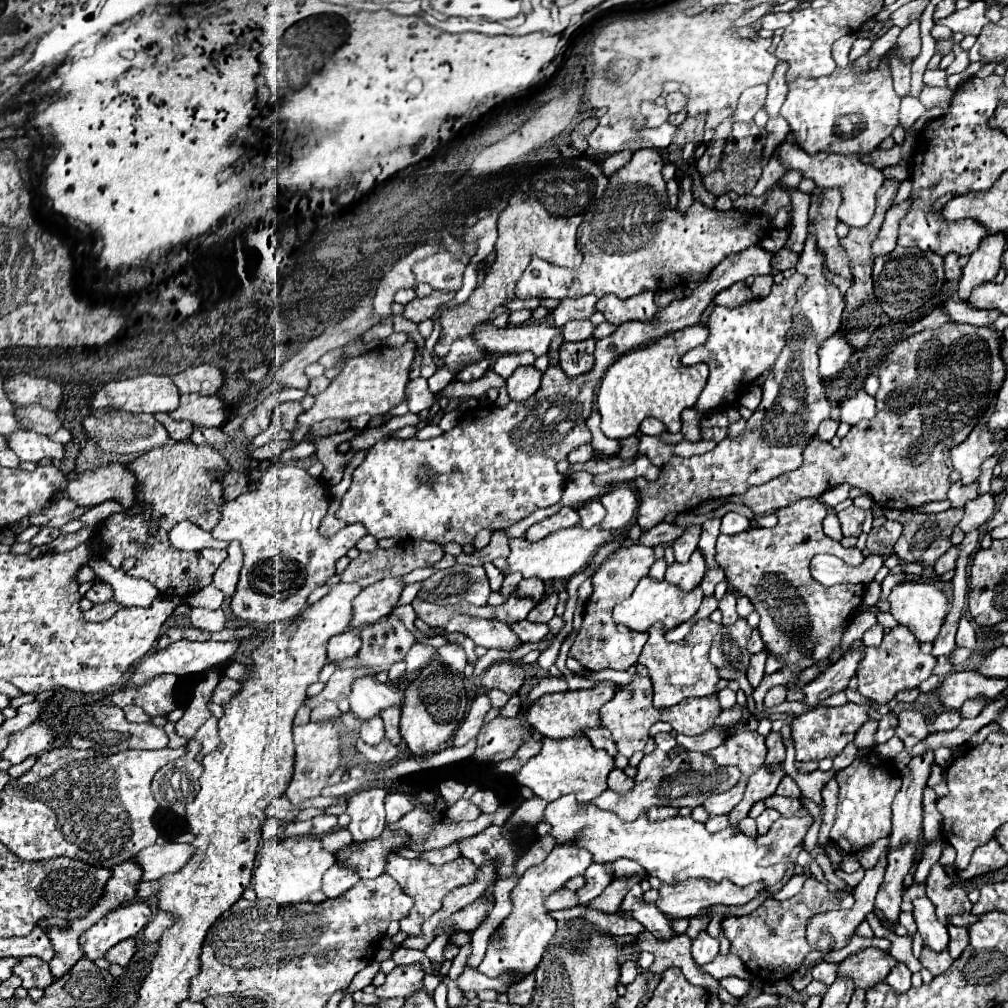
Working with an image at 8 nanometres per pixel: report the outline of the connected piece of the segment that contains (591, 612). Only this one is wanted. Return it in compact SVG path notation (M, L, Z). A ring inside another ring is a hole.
M640 544L624 546L624 548L618 548L592 576L594 592L586 602L582 628L576 636L574 646L570 648L570 656L574 656L586 670L592 670L592 672L598 672L604 668L628 670L632 664L636 664L640 650L648 640L648 632L634 632L626 626L616 624L612 620L612 608L634 592L636 584L640 582L642 576L648 574L654 560L656 560L654 550L648 546L640 546Z

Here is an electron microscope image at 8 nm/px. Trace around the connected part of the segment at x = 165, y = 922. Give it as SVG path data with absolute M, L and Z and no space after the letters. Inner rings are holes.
M158 910L156 918L152 918L150 924L148 924L146 930L144 930L144 940L146 940L146 942L158 942L160 936L162 936L162 932L164 932L172 922L174 922L174 920L168 918L166 912Z

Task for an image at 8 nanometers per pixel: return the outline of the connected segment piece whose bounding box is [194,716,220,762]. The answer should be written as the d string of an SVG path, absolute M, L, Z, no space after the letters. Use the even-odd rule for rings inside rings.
M210 716L200 728L198 728L198 732L194 734L194 740L196 742L200 742L202 744L202 752L198 754L198 762L206 756L206 754L210 754L210 752L214 752L218 746L220 746L220 738L218 738L218 728L216 728L216 718L214 716Z

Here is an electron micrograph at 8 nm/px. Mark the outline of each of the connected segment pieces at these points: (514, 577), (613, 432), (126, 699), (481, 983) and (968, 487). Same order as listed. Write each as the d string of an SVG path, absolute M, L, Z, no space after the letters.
M510 574L510 576L506 576L504 578L504 582L502 582L502 588L498 590L502 596L510 596L514 590L516 590L516 586L518 586L518 582L522 580L522 576L520 574Z
M694 324L694 326L688 326L684 330L678 330L674 334L666 334L662 338L658 338L656 342L648 344L648 346L642 346L622 358L618 358L610 368L608 372L604 374L602 378L602 384L600 384L600 390L598 390L598 412L602 416L602 432L604 436L608 438L628 438L632 434L638 432L640 424L644 418L658 418L660 422L666 424L668 432L680 432L680 412L684 408L692 408L694 402L698 400L700 392L704 390L706 386L706 380L708 380L708 368L698 368L698 366L682 366L680 358L694 346L698 344L704 344L708 338L708 328L702 326L702 324Z
M164 674L162 678L152 678L142 690L116 690L110 700L114 706L124 708L128 704L140 706L148 716L166 716L176 708L174 704L174 686L176 676Z
M466 966L462 976L456 980L462 992L480 992L480 990L496 990L496 992L504 992L510 984L514 984L518 978L486 978L484 974L480 974L478 970Z
M954 482L948 492L948 500L952 502L952 508L962 508L968 500L974 500L976 496L978 496L978 482L972 484Z

